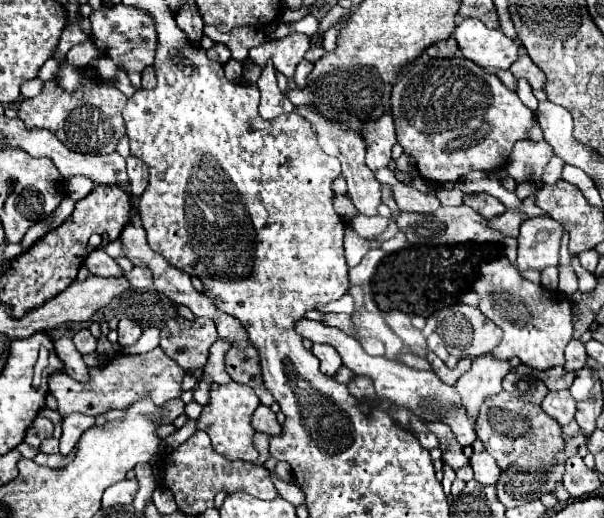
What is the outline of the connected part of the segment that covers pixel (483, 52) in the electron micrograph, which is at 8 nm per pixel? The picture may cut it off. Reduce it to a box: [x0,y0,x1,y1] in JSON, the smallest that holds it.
[455,17,519,71]

